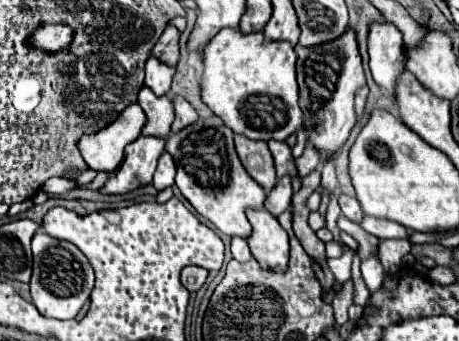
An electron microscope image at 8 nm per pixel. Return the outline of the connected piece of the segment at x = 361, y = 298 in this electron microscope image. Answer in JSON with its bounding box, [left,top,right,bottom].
[351,254,370,307]

